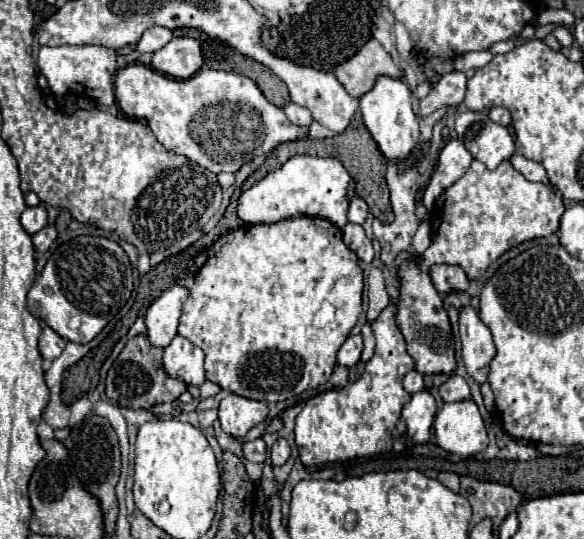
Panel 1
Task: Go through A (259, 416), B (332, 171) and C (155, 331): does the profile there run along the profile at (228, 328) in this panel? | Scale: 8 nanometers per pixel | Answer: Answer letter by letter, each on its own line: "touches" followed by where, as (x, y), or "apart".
A: touches (248, 397)
B: touches (296, 216)
C: touches (183, 303)

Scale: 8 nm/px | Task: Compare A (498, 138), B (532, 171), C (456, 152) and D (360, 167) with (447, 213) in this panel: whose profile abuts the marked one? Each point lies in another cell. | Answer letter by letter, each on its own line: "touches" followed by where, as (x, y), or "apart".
A: touches (487, 167)
B: touches (525, 177)
C: touches (452, 185)
D: apart

